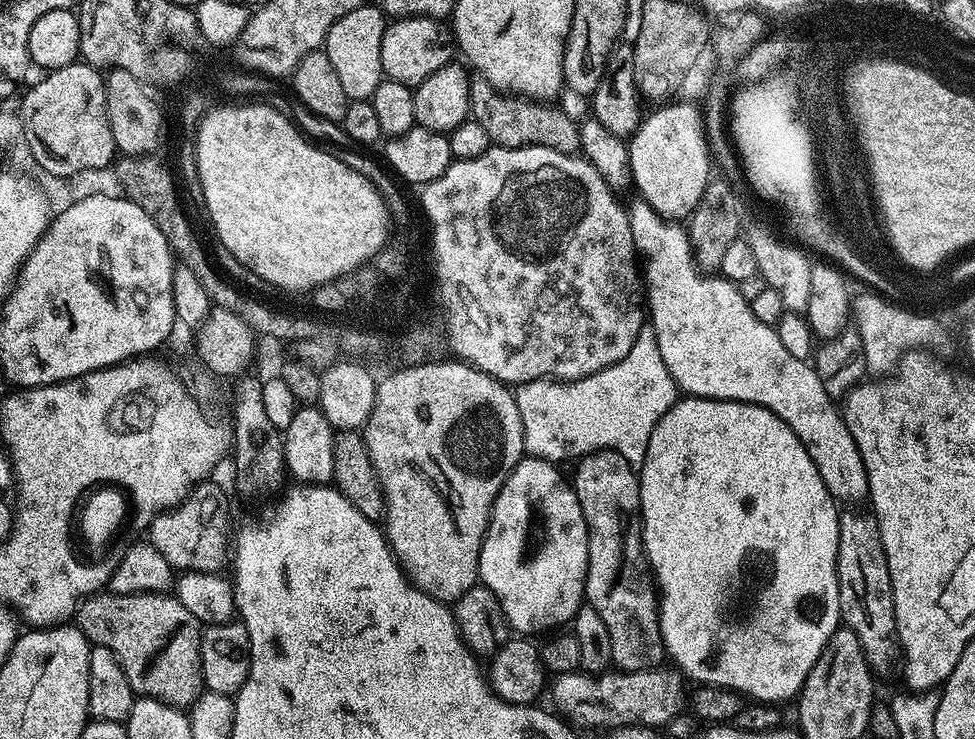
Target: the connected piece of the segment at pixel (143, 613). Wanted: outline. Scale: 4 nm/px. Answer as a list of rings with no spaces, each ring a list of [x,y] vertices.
[[[104,590],[80,601],[74,613],[74,624],[93,645],[112,650],[137,697],[160,700],[171,708],[188,710],[200,697],[200,693],[205,691],[200,653],[202,625],[198,618],[194,618],[194,614],[190,614],[190,610],[186,610],[186,606],[182,606],[182,602],[175,595]]]

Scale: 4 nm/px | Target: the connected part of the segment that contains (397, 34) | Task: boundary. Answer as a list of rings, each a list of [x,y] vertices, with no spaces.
[[[406,16],[396,18],[385,27],[382,34],[382,70],[385,77],[394,82],[402,82],[407,88],[416,89],[419,84],[426,82],[434,70],[438,70],[453,59],[454,36],[447,23],[430,16]]]

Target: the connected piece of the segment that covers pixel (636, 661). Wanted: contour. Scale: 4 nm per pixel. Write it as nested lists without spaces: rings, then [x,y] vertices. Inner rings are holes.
[[[609,448],[579,457],[574,467],[576,497],[588,527],[588,569],[584,583],[586,604],[598,610],[598,618],[602,618],[602,622],[606,622],[606,630],[610,630],[613,665],[622,672],[638,672],[649,662],[663,661],[660,659],[666,656],[660,628],[658,588],[644,555],[644,539],[640,537],[640,477],[628,465],[626,458],[622,458],[622,454]]]

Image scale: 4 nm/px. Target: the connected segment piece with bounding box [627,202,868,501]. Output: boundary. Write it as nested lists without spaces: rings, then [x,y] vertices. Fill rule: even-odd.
[[[643,202],[629,207],[627,214],[634,246],[642,257],[642,284],[646,289],[650,326],[656,335],[662,362],[666,362],[666,370],[674,378],[677,389],[690,396],[705,396],[711,400],[761,404],[778,414],[778,418],[782,418],[782,422],[786,422],[786,426],[798,434],[802,446],[806,446],[806,454],[810,454],[818,466],[818,474],[822,474],[822,482],[826,482],[828,493],[841,501],[863,501],[868,495],[868,475],[862,454],[846,426],[837,401],[826,392],[815,367],[808,360],[794,358],[794,354],[788,353],[786,346],[782,346],[776,329],[754,318],[751,303],[743,298],[731,280],[716,274],[702,278],[694,265],[688,233],[679,223],[665,220]]]

